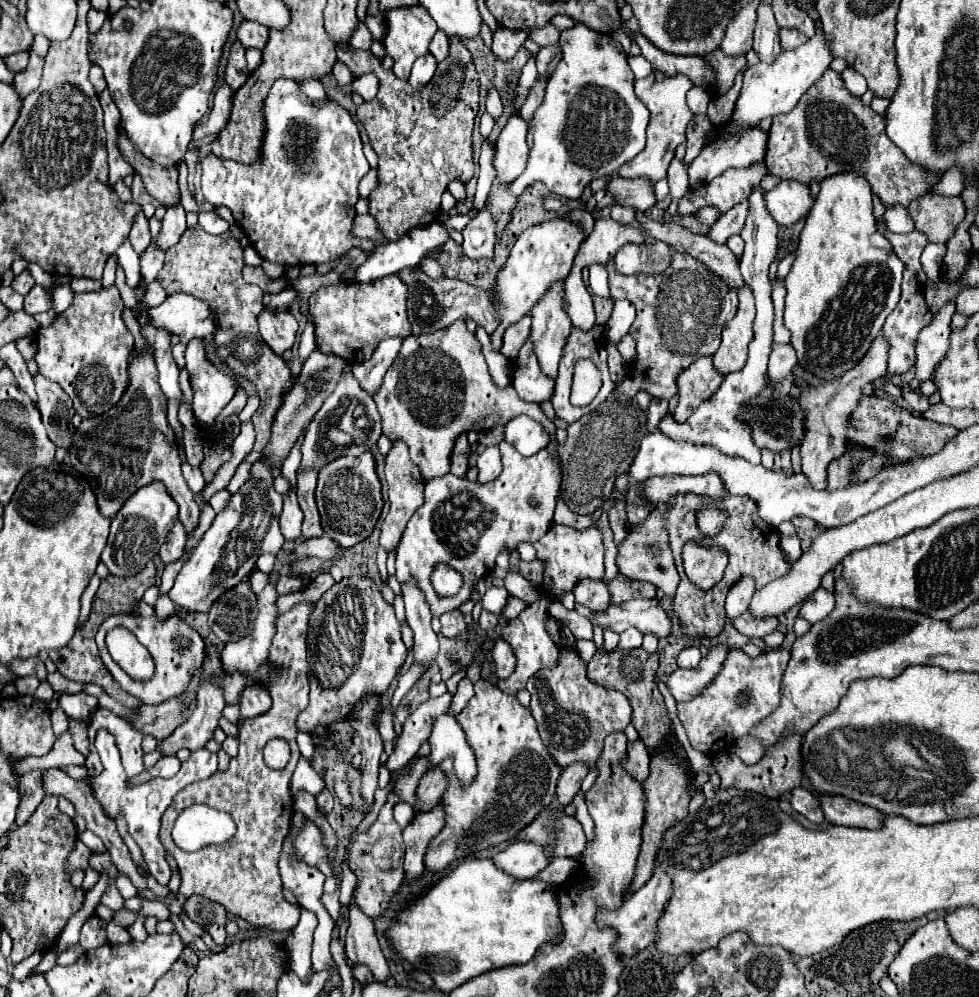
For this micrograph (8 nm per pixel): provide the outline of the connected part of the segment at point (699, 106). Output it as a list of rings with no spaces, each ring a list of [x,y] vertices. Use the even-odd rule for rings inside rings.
[[[692,87],[692,89],[688,91],[688,107],[690,107],[690,111],[692,111],[694,115],[706,113],[708,103],[710,103],[710,95],[708,95],[706,89],[702,89],[702,87]]]

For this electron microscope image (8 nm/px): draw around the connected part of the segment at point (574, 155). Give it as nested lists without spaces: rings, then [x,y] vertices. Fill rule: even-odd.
[[[580,23],[560,33],[564,57],[548,79],[542,105],[534,111],[534,119],[528,123],[534,133],[534,147],[530,149],[526,171],[508,185],[516,197],[532,181],[540,181],[554,195],[578,199],[592,179],[618,173],[620,165],[634,159],[644,149],[650,113],[634,95],[634,75],[622,47],[612,41],[614,39],[608,35],[606,43],[604,37]],[[594,119],[596,127],[592,125]],[[596,141],[604,141],[600,151],[596,151]],[[594,155],[598,155],[596,161],[592,159]]]

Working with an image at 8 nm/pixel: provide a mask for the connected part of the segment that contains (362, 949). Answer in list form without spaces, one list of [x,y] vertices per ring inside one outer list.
[[[354,897],[350,899],[350,927],[346,933],[346,955],[352,963],[368,965],[378,981],[390,977],[388,961],[384,959],[376,939],[374,921],[362,913]]]

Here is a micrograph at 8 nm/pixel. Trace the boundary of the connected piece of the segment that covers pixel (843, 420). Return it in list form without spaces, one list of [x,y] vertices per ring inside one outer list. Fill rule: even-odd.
[[[878,335],[874,345],[870,347],[870,353],[866,353],[866,357],[862,357],[862,361],[854,369],[850,369],[850,373],[844,373],[842,379],[838,379],[834,383],[812,387],[812,385],[806,385],[804,379],[798,379],[800,389],[802,389],[800,405],[806,411],[806,433],[804,433],[804,441],[800,445],[802,475],[810,481],[810,485],[814,489],[818,489],[818,491],[826,489],[830,461],[838,459],[840,453],[846,451],[844,441],[846,441],[848,421],[850,421],[850,413],[858,405],[858,399],[862,397],[862,387],[868,383],[874,383],[876,379],[882,379],[886,375],[888,347],[890,345],[886,345],[886,337]]]

